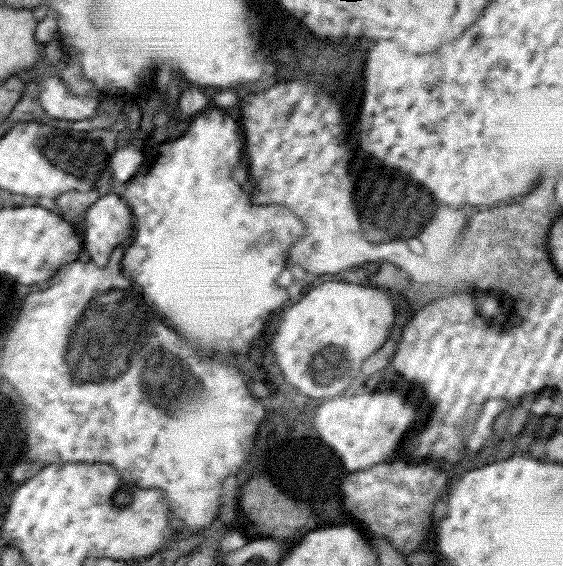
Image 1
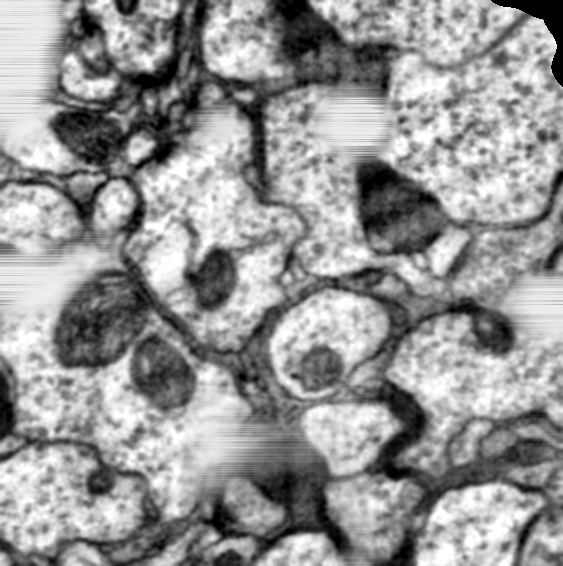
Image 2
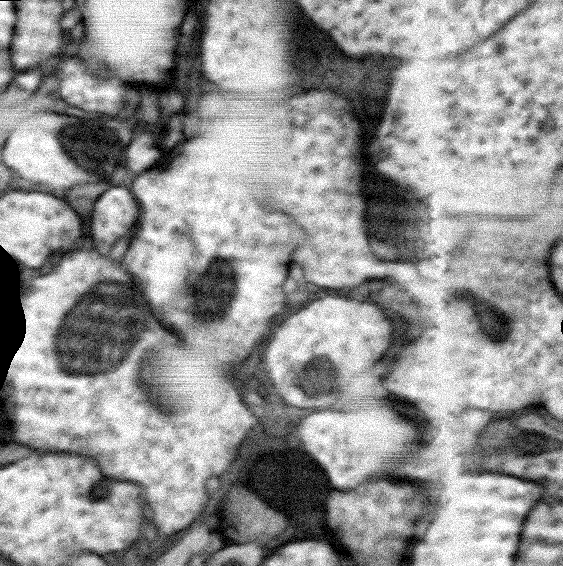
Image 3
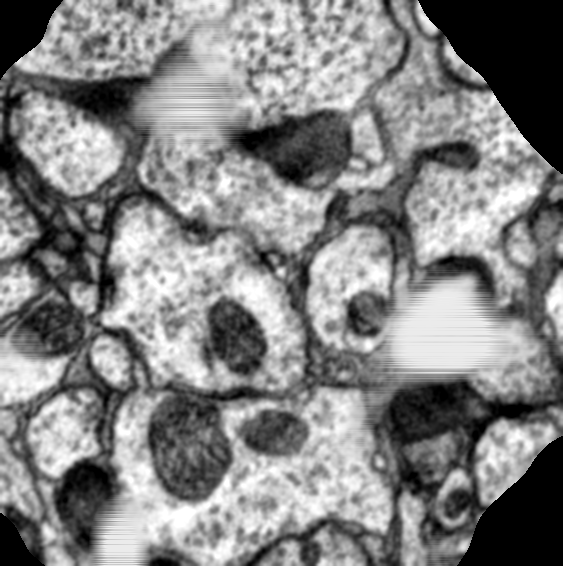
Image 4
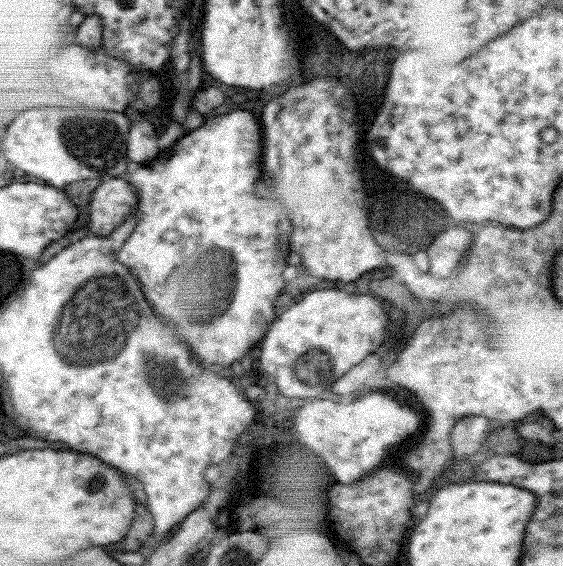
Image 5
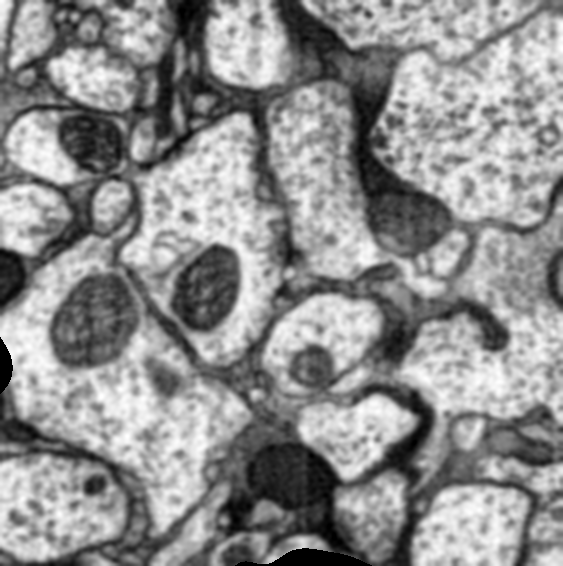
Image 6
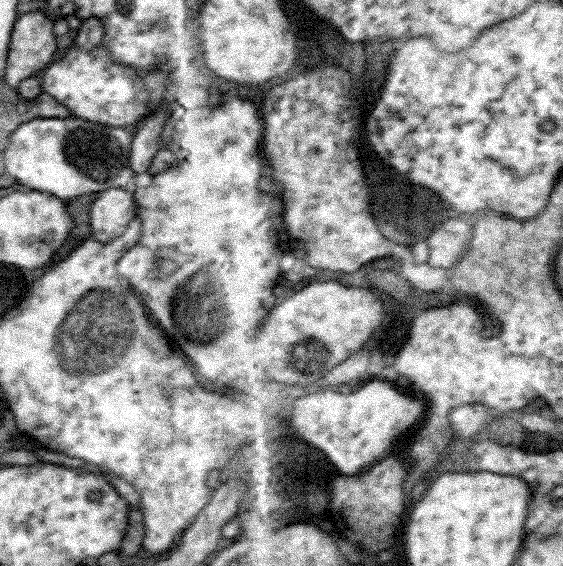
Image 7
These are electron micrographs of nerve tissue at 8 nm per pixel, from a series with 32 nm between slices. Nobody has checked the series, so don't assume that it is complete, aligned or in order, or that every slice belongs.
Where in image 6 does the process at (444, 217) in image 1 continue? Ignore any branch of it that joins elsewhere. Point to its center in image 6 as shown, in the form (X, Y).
(447, 254)

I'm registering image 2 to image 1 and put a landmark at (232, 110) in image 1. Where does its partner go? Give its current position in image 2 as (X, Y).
(249, 106)

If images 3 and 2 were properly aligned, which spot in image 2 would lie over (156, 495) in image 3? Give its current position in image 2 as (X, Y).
(155, 486)

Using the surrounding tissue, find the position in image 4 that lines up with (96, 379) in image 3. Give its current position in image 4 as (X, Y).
(224, 481)

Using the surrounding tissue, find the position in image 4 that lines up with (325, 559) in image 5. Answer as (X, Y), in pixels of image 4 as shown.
(518, 432)

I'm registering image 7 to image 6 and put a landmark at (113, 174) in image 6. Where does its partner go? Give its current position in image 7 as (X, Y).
(114, 184)

